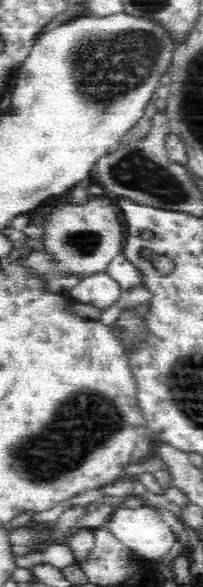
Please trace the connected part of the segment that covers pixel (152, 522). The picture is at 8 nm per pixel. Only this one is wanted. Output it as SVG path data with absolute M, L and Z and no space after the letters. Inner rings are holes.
M148 504L135 509L117 506L115 514L104 524L103 528L109 529L119 542L125 544L127 548L139 555L139 558L147 562L165 558L169 550L173 550L175 546L176 538L173 531L163 521L160 511Z

